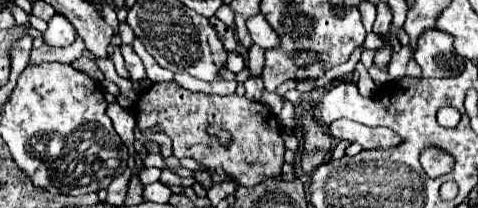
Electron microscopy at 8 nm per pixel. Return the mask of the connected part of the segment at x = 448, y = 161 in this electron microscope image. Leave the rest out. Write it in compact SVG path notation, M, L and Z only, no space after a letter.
M428 147L420 153L420 163L422 163L426 175L434 179L434 177L440 177L452 171L454 158L440 149Z

